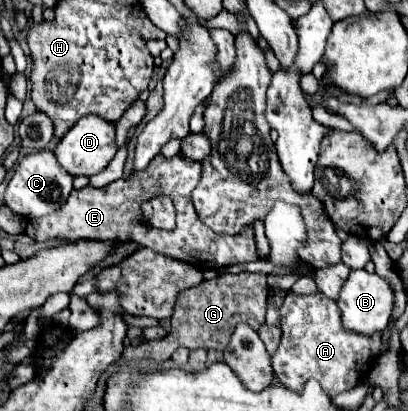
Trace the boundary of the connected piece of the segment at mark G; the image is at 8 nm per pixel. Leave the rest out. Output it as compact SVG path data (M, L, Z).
M220 274L218 278L204 280L200 286L184 290L176 302L174 314L172 314L172 330L162 340L150 340L144 346L128 348L122 356L128 360L146 358L162 364L172 356L172 352L180 346L186 346L188 350L198 348L214 348L214 350L226 350L230 342L230 332L238 322L244 322L258 330L264 324L266 316L266 274Z

